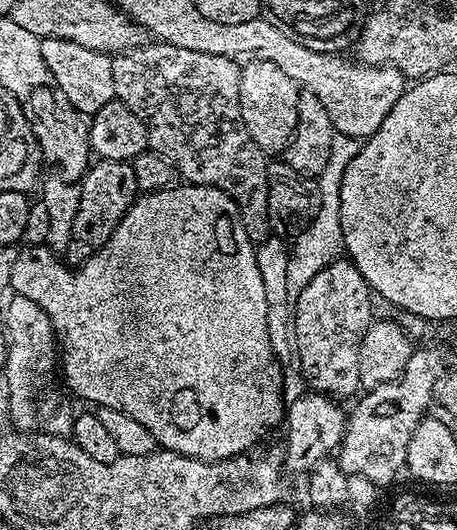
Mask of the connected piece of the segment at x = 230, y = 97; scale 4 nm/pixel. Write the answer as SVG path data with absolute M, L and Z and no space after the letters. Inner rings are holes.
M152 41L147 45L141 46L135 52L136 60L128 63L129 56L124 53L117 54L112 59L114 93L116 99L121 103L125 103L134 114L148 126L148 146L158 155L172 162L176 167L177 176L181 180L187 181L189 184L195 185L200 189L215 189L217 191L227 191L228 196L233 199L238 208L238 214L244 222L244 228L248 230L248 236L253 245L259 245L269 238L270 228L268 226L268 168L270 166L269 156L264 150L257 145L254 137L250 137L250 133L246 129L246 125L242 121L242 113L240 112L240 102L238 101L238 85L240 84L240 68L241 64L234 59L226 57L218 57L210 53L194 53L186 49L178 49L169 43L161 43Z

